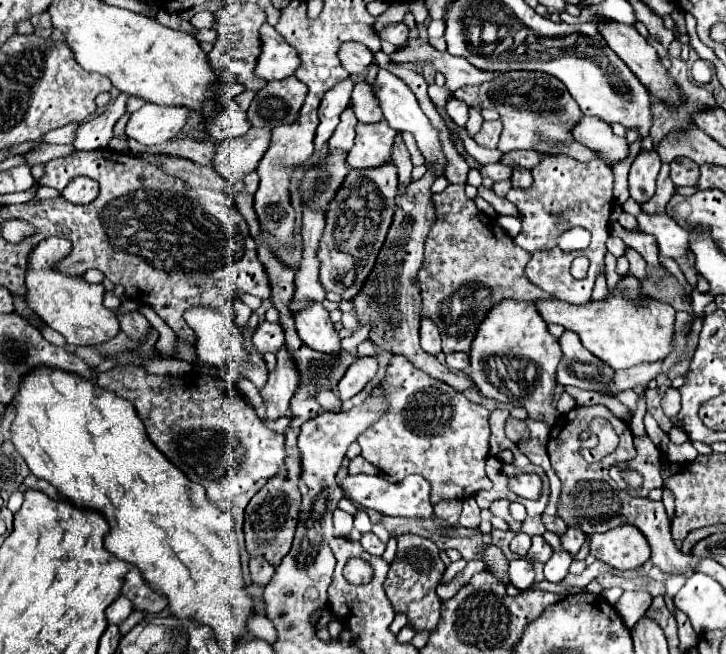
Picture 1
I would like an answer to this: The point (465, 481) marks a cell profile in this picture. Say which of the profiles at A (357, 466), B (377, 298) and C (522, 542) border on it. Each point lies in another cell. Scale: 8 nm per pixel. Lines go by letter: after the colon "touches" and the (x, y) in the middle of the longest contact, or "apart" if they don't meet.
A: touches (370, 463)
B: touches (428, 373)
C: apart

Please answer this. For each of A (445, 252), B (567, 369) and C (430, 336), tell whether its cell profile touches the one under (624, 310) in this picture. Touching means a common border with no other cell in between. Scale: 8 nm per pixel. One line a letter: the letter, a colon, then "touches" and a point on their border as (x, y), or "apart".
A: touches (542, 298)
B: touches (590, 351)
C: apart

